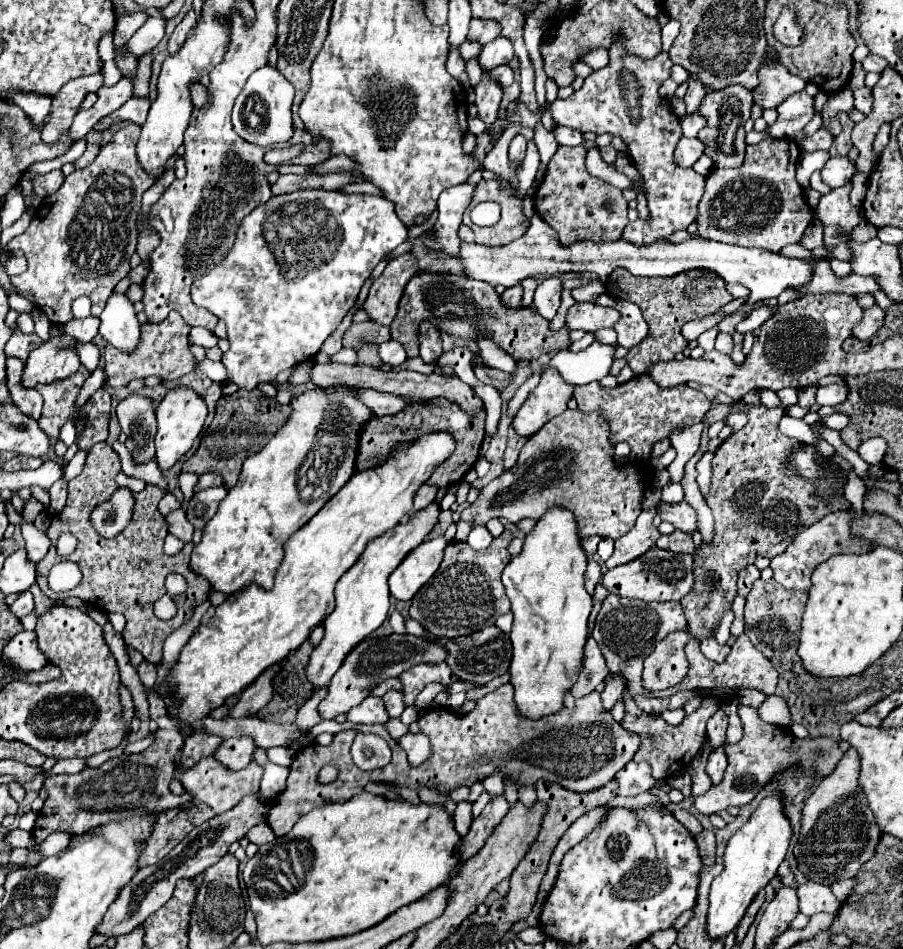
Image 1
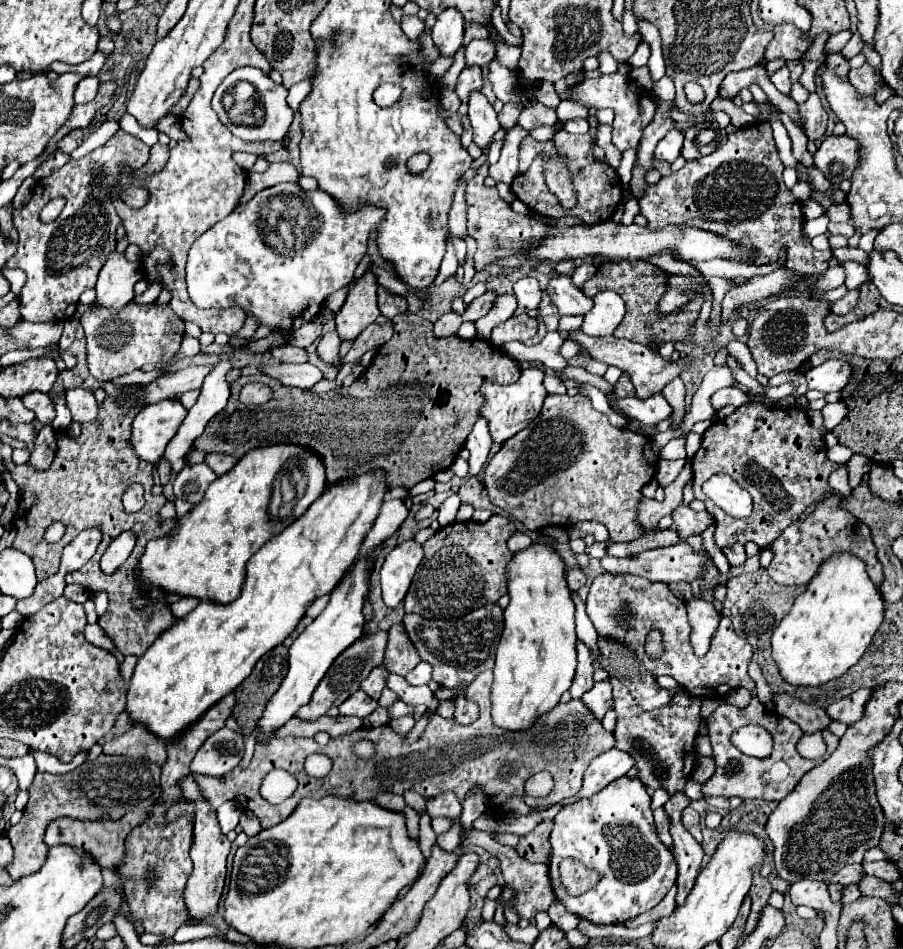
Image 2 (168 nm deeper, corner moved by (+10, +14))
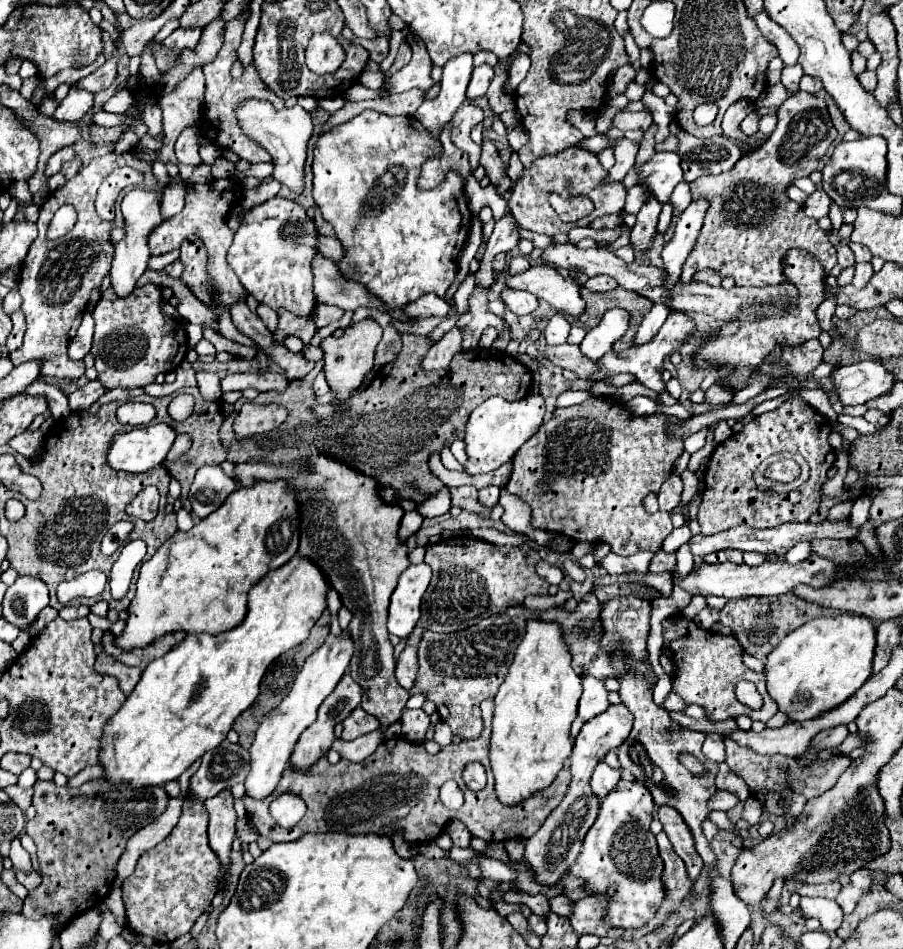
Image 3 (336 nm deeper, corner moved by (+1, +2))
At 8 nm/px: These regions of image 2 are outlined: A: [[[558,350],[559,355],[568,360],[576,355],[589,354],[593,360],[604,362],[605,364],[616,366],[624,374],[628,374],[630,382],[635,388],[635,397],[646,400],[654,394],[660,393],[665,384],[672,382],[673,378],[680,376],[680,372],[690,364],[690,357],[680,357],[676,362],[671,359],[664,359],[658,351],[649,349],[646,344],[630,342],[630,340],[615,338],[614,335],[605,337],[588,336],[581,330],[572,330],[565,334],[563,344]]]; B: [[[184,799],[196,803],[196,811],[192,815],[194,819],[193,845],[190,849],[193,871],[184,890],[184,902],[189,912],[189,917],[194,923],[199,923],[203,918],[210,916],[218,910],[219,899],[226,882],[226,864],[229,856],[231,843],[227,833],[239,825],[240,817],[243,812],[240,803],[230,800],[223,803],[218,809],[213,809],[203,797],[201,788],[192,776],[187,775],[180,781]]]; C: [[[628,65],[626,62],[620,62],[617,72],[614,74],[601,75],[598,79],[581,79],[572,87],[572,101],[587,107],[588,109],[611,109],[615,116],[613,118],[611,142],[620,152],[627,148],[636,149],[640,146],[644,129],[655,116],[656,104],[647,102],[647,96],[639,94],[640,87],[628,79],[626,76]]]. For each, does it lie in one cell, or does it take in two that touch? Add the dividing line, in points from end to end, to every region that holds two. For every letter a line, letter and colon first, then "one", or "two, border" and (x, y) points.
A: two, border (565, 338), (572, 339), (582, 351), (587, 352)
B: two, border (216, 809), (218, 827), (225, 834)
C: one

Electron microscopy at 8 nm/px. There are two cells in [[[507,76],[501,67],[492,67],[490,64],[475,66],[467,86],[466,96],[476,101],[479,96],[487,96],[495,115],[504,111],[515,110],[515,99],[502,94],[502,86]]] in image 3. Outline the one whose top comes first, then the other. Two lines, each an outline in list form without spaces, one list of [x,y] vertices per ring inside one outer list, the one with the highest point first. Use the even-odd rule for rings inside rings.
[[[490,64],[475,66],[467,86],[466,96],[469,100],[476,101],[479,96],[486,95],[490,83],[495,78],[495,67]]]
[[[495,67],[495,78],[490,83],[486,95],[495,115],[500,115],[504,111],[515,110],[515,99],[502,94],[502,86],[507,80],[507,76],[501,67]]]

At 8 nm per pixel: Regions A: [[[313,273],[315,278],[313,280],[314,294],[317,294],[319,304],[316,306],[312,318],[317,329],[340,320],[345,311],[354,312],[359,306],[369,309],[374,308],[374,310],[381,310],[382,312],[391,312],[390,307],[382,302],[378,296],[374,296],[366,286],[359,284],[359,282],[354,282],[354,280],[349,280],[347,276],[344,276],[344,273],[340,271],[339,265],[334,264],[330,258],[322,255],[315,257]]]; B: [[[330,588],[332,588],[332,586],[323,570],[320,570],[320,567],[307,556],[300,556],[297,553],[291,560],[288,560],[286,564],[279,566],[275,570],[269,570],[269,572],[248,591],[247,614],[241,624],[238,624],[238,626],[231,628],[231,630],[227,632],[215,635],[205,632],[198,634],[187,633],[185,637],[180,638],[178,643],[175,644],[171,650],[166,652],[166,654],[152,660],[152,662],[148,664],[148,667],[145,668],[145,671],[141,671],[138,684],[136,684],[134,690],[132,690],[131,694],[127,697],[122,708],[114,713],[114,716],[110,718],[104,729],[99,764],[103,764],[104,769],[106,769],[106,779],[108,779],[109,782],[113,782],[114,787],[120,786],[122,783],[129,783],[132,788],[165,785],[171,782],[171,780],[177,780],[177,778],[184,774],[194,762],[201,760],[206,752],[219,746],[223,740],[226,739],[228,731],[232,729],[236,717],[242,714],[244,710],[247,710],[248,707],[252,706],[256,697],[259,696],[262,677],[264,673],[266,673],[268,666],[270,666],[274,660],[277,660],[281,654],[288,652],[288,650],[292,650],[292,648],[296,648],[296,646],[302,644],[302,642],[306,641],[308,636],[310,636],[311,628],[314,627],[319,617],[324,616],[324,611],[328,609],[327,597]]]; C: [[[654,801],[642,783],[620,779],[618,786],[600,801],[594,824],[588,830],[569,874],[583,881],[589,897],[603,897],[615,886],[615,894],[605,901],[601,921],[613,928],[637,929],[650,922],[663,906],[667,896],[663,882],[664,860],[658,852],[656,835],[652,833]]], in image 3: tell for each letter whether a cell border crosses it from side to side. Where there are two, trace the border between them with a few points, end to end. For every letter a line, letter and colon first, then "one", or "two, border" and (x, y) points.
A: two, border (319, 303), (322, 301), (334, 304), (345, 310)
B: one
C: one

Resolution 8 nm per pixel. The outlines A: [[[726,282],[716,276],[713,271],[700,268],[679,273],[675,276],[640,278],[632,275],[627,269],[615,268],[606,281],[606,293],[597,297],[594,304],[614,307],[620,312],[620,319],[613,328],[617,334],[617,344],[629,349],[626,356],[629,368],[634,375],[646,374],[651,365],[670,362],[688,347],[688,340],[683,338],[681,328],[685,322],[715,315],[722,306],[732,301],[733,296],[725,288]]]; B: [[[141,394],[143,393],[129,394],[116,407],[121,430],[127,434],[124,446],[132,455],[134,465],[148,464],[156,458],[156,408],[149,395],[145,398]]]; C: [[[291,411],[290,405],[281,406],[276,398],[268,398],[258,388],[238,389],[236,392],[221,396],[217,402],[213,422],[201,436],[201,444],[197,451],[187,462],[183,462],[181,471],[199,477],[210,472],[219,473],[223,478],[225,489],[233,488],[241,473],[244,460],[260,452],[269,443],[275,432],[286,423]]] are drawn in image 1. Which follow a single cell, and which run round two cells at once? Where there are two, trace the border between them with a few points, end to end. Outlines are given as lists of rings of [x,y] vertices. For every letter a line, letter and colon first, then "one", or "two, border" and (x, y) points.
A: two, border (606, 293), (634, 303), (646, 322), (648, 327), (646, 336), (629, 349)
B: one
C: one

